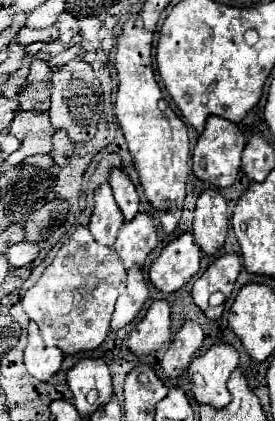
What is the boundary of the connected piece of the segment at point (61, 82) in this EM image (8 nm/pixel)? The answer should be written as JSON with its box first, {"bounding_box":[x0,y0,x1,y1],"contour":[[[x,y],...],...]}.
{"bounding_box":[49,54,103,142],"contour":[[[59,54],[49,60],[51,66],[51,106],[49,106],[49,122],[55,128],[63,128],[69,134],[71,142],[87,142],[95,136],[97,122],[103,114],[103,90],[101,82],[93,74],[91,64],[85,60],[71,60],[59,66]]]}

